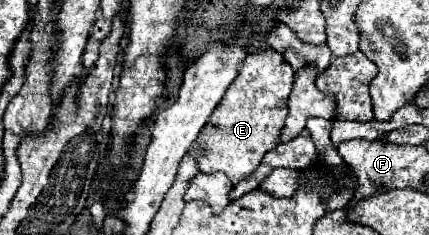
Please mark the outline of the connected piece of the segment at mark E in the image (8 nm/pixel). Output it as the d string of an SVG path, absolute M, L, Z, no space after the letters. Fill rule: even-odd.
M264 50L248 54L242 62L236 80L226 90L220 104L214 108L208 124L200 132L198 140L188 148L200 164L200 172L222 172L232 184L238 184L250 176L264 154L280 144L280 130L288 114L288 96L294 83L293 69L282 52ZM196 144L204 144L200 150Z

